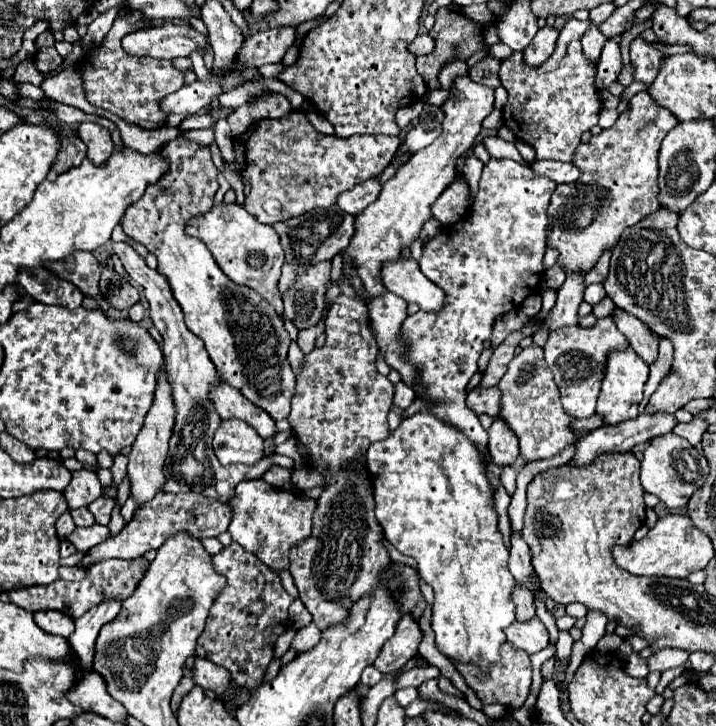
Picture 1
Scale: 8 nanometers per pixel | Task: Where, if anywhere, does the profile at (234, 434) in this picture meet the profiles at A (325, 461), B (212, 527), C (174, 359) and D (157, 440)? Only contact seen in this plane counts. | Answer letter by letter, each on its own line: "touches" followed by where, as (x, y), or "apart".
A: apart
B: apart
C: touches (241, 463)
D: apart

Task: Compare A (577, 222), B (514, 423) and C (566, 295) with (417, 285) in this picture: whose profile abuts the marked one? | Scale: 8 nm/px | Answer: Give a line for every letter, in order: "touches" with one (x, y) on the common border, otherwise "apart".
A: apart
B: apart
C: apart

